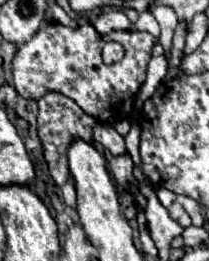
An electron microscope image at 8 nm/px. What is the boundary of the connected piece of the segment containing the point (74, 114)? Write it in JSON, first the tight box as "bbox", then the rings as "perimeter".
{"bbox":[38,93,98,187],"perimeter":[[[46,93],[40,101],[40,113],[38,113],[38,137],[44,147],[44,159],[48,163],[48,171],[58,187],[68,183],[70,171],[68,171],[68,147],[74,141],[86,141],[92,143],[92,129],[98,123],[94,117],[86,115],[72,99],[64,97],[62,93]]]}

